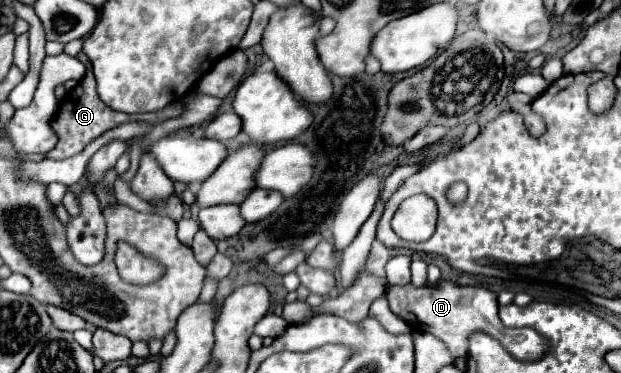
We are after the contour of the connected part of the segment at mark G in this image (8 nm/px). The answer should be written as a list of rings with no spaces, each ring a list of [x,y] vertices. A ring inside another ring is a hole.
[[[80,52],[80,54],[78,54],[78,60],[88,68],[88,72],[86,72],[86,76],[78,82],[78,86],[72,90],[72,96],[70,96],[68,100],[62,98],[62,102],[60,102],[60,110],[58,110],[58,114],[56,114],[54,122],[52,122],[52,128],[56,130],[56,134],[58,134],[58,138],[60,138],[58,144],[56,144],[56,148],[54,148],[52,152],[48,152],[48,158],[52,158],[52,160],[64,160],[64,158],[70,158],[70,156],[82,152],[84,146],[86,146],[88,142],[92,142],[96,136],[100,136],[102,132],[106,132],[106,130],[110,130],[110,128],[116,128],[116,126],[120,126],[120,124],[124,124],[124,122],[144,120],[144,122],[156,124],[156,122],[164,122],[164,120],[168,120],[168,118],[178,118],[178,116],[184,112],[184,104],[182,104],[182,102],[172,102],[172,104],[168,104],[164,110],[150,112],[150,114],[122,114],[122,112],[114,112],[112,108],[108,108],[108,106],[98,98],[96,80],[94,80],[94,76],[92,76],[92,66],[90,66],[88,56],[86,56],[84,52]]]

